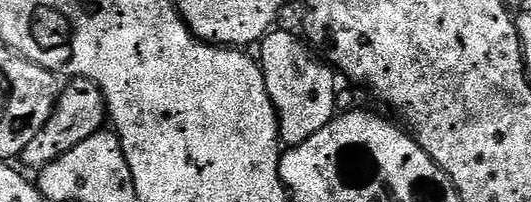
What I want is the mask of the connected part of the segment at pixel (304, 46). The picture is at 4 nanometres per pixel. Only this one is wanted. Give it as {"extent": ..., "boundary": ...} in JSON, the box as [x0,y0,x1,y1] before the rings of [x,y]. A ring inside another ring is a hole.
{"extent":[259,29,337,147],"boundary":[[[272,29],[261,42],[264,49],[259,63],[263,68],[267,92],[279,118],[279,137],[287,147],[295,147],[313,137],[313,133],[335,118],[337,75],[322,58],[313,54],[312,48],[294,31]]]}

